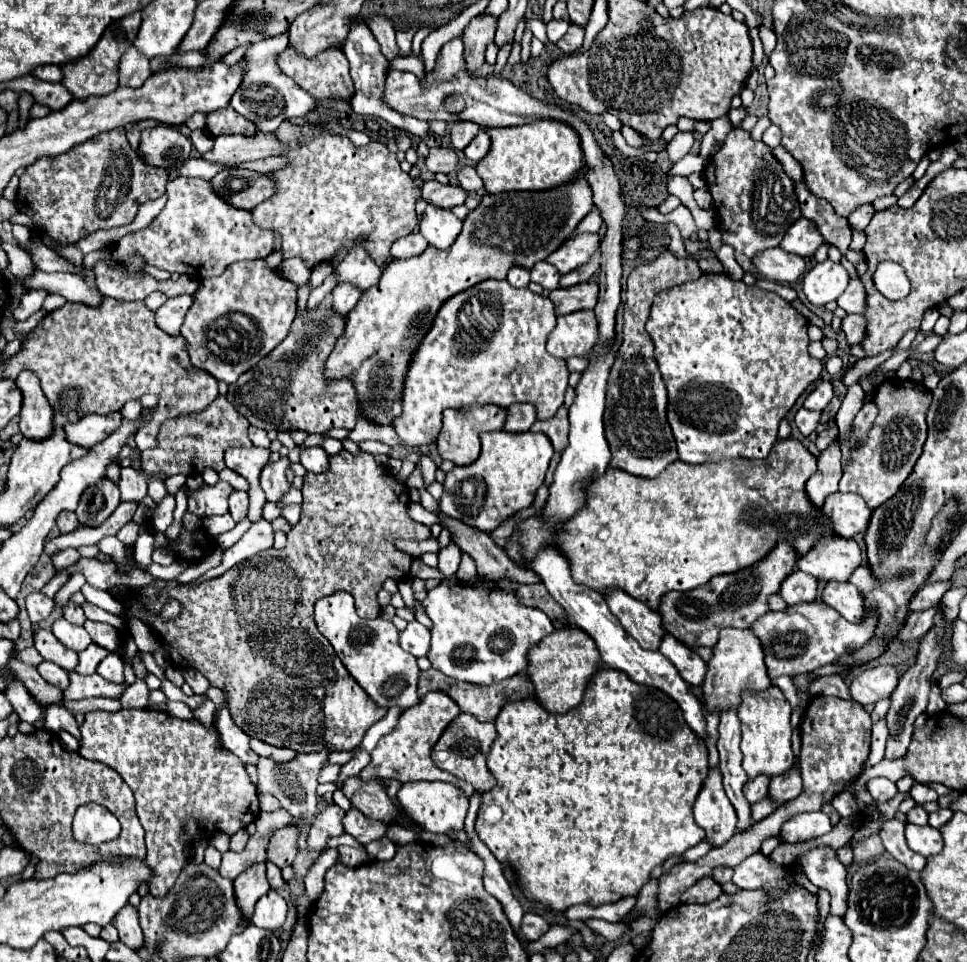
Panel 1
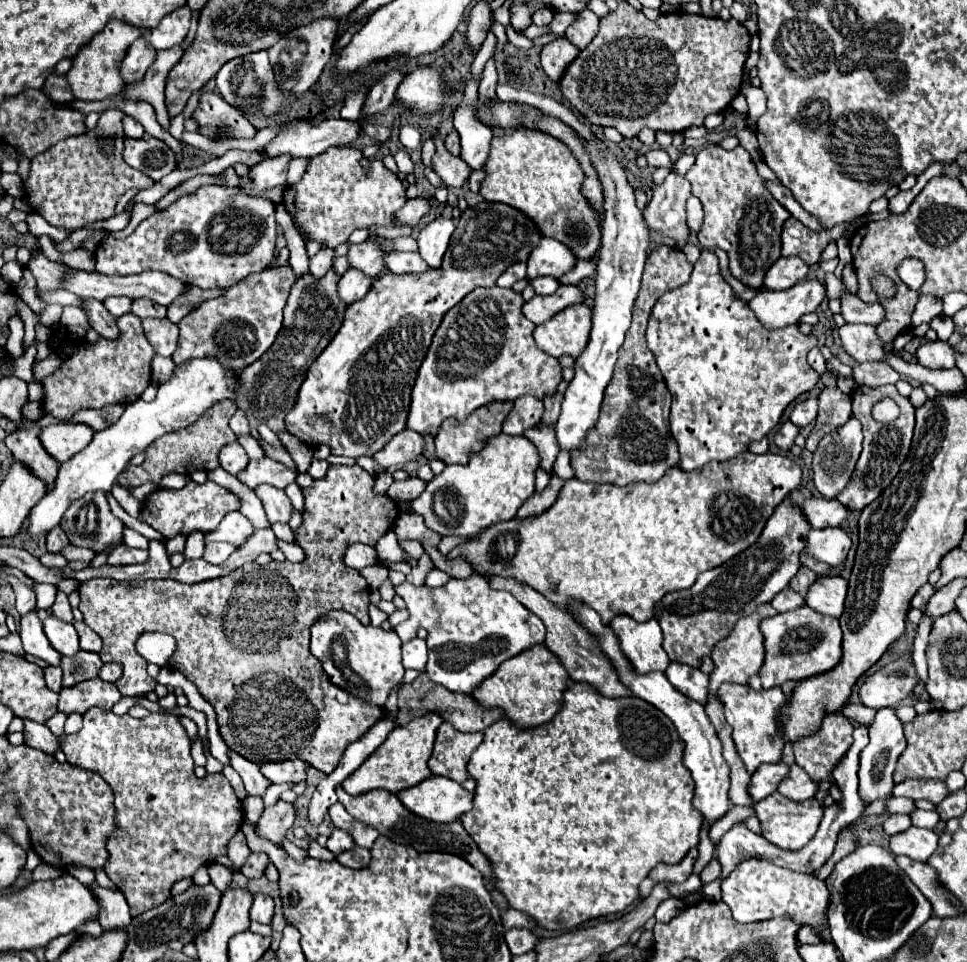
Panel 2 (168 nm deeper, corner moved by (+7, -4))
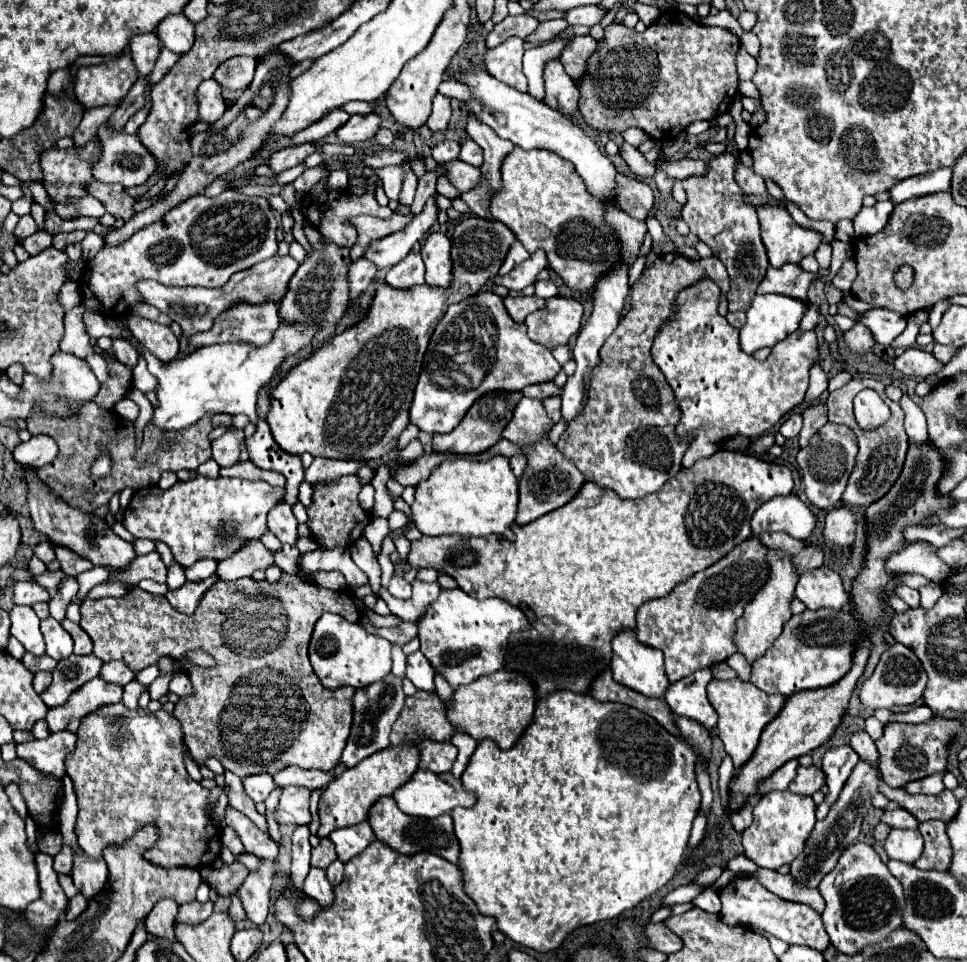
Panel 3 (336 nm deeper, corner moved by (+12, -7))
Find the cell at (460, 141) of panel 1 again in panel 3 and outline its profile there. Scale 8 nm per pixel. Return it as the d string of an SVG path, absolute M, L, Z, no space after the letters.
M450 139L440 141L440 143L432 149L432 157L434 157L438 163L446 163L446 161L458 159L458 153L460 153L460 143L450 141Z

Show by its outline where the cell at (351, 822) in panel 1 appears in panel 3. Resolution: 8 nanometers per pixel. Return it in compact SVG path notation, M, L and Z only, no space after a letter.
M324 837L324 839L320 841L320 845L312 849L312 865L326 869L334 859L338 859L336 847L332 845L332 841L330 841L328 837Z

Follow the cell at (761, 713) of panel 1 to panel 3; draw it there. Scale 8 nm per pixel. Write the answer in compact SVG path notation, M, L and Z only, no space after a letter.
M712 679L708 685L708 701L718 713L718 737L722 739L726 753L732 757L736 771L740 771L744 763L750 761L750 757L754 755L764 727L782 709L784 697L780 697L780 693L768 695L758 687L754 687L752 683L746 683L740 679L728 679L728 681Z

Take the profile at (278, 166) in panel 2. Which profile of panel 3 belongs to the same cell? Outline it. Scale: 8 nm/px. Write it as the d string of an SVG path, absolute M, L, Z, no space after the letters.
M304 143L304 145L296 145L296 147L288 147L288 149L282 149L280 153L274 153L268 161L268 167L274 171L274 173L282 173L298 163L302 163L310 153L316 151L316 145L314 143Z

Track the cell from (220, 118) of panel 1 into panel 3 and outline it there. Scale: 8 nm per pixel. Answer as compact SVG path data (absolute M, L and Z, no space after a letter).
M214 79L202 81L196 91L196 103L198 103L198 119L206 123L214 123L222 117L226 111L226 101L222 99L220 85L216 85Z

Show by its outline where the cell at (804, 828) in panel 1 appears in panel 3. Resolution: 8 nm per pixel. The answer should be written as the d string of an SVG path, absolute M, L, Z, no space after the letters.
M772 791L760 797L754 807L754 821L742 831L744 855L766 869L778 869L784 863L792 863L806 847L806 841L814 829L816 805L812 797L794 795L790 791Z

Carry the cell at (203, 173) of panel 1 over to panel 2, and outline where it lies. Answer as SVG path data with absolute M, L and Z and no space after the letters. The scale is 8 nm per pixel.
M293 158L293 160L289 162L287 186L295 186L295 184L303 178L303 174L305 174L305 170L307 170L307 164L309 164L309 158Z

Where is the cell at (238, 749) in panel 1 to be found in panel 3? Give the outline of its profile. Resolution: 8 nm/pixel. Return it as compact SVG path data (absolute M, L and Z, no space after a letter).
M248 775L248 777L242 777L242 785L244 785L246 795L254 803L262 803L268 797L268 793L278 787L272 781L272 775Z

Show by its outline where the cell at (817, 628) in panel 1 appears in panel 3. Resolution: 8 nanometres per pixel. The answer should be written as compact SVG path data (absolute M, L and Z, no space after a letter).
M806 609L800 615L792 615L790 621L786 621L780 637L774 641L772 649L752 663L750 683L766 693L782 693L784 697L800 689L828 687L848 673L856 637L858 625L846 611Z

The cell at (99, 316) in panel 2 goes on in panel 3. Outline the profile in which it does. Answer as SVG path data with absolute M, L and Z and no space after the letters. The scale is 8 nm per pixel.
M114 337L114 339L112 339L112 349L114 349L114 355L116 355L122 363L128 363L128 367L134 367L134 365L138 363L138 351L136 351L134 345L128 343L126 339Z

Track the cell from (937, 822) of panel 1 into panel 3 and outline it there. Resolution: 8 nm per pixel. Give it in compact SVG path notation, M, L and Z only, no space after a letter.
M906 809L886 811L882 821L888 823L890 827L898 827L898 829L918 829L918 819L912 813L908 813Z

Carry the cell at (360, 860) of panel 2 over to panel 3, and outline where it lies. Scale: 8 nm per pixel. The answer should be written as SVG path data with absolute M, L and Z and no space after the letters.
M338 859L334 863L330 863L330 867L326 869L326 875L328 875L328 881L332 885L338 885L342 881L342 877L344 877L344 863L340 863Z

